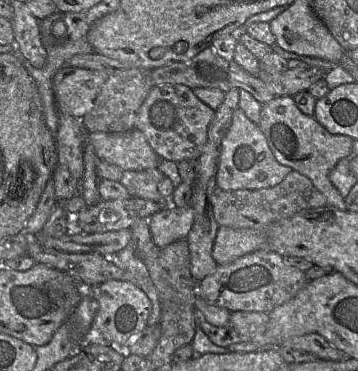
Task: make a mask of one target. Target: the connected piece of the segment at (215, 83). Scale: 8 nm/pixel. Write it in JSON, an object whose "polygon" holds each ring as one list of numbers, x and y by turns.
{"polygon":[[206,47,188,61,172,62,153,69,152,82,154,86,181,84,191,89,220,89,225,93,231,89,243,89,250,93,262,105,276,97,260,78,250,75,235,61,223,59,211,47]]}

